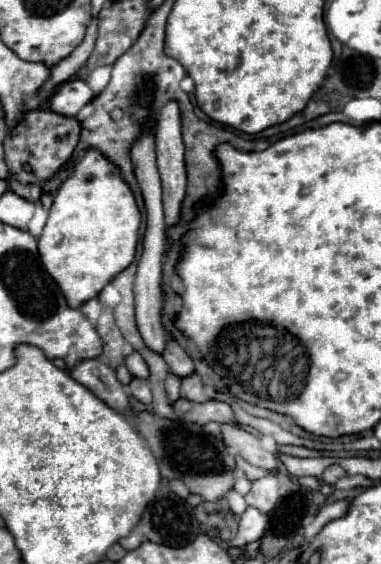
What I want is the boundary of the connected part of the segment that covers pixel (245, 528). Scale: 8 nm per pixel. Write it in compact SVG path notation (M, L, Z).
M248 507L246 513L240 517L240 529L238 529L236 537L230 541L230 545L244 547L246 543L260 539L264 535L266 527L268 527L268 515L256 507Z

